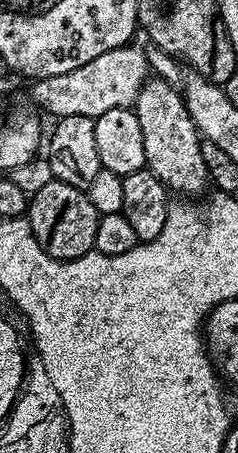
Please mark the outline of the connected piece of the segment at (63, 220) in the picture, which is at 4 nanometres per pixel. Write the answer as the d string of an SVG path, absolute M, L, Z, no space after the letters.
M48 179L36 194L31 194L26 216L38 243L56 261L73 261L96 248L94 235L98 235L98 223L102 215L94 203L90 203L87 192L70 187L70 183Z

